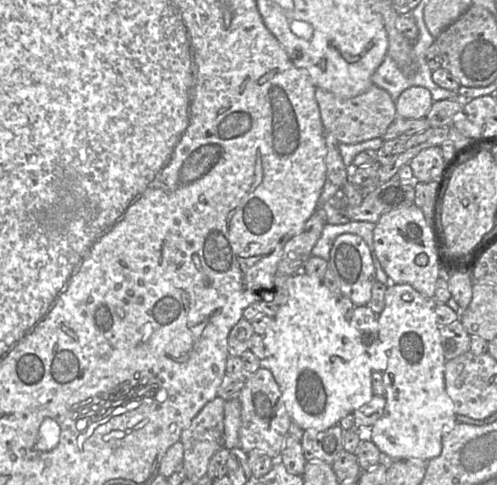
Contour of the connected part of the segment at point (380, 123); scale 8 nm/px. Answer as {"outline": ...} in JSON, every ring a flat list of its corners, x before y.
{"outline":[[372,84,365,92,347,99,316,87,315,98,326,133,331,133,339,143,357,144,377,137,382,138,397,116,395,102,390,94,375,84]]}

